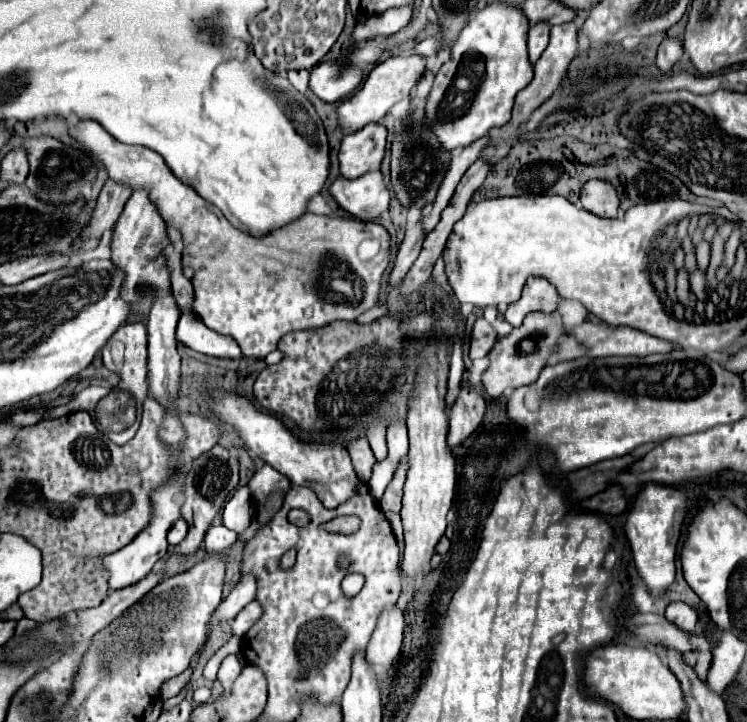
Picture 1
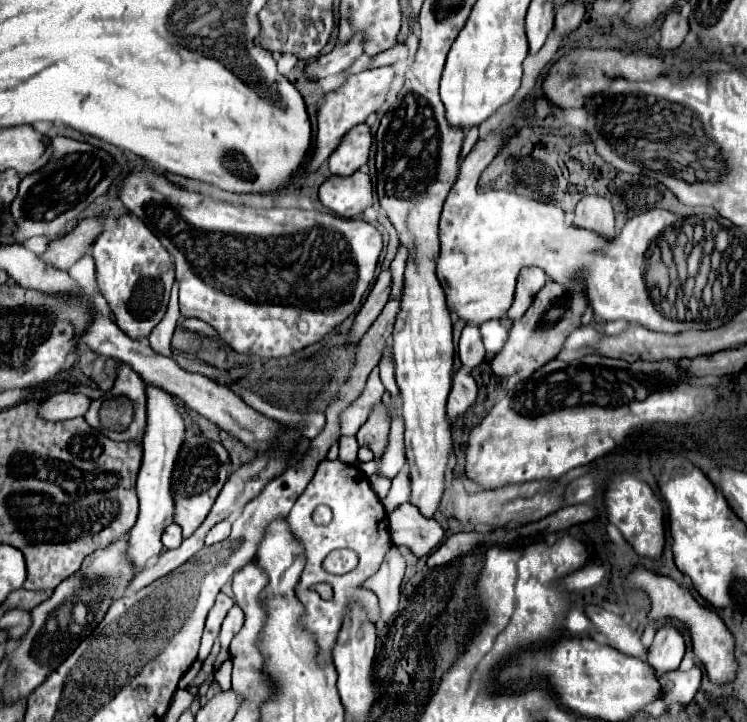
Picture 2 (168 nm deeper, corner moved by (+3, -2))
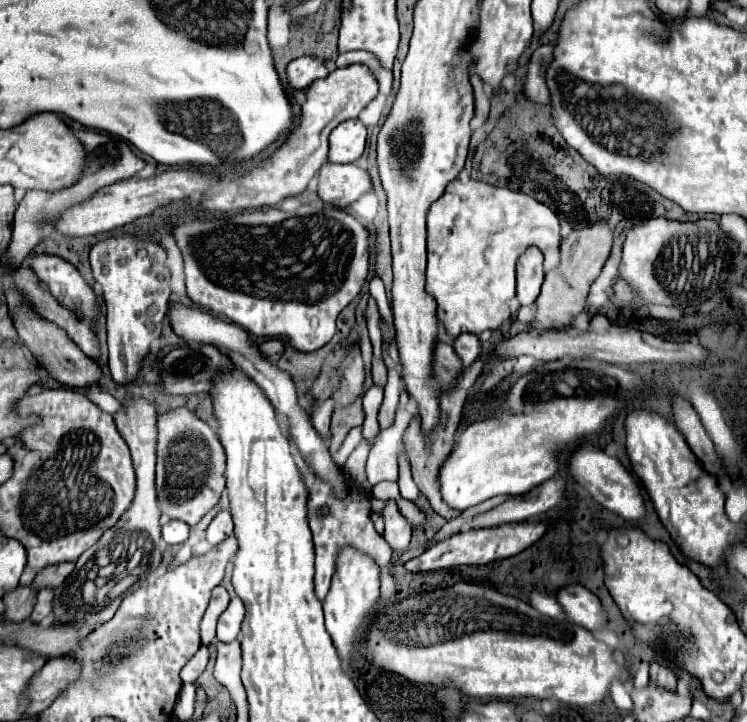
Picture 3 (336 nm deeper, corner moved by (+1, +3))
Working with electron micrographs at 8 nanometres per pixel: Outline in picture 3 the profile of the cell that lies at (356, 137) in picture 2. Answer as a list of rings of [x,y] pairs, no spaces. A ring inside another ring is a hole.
[[[359,119],[337,125],[329,135],[329,161],[331,163],[355,163],[363,155],[367,141],[367,129]]]

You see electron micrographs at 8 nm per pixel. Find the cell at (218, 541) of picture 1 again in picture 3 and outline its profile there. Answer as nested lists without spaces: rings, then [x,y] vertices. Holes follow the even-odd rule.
[[[223,509],[221,513],[217,513],[217,517],[207,527],[207,541],[211,545],[217,545],[225,537],[229,537],[231,533],[233,533],[233,517],[231,517],[231,511],[229,509]]]

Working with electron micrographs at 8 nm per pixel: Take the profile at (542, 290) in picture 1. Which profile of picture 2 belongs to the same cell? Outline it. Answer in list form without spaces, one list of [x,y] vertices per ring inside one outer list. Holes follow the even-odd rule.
[[[527,266],[519,272],[519,278],[517,278],[517,292],[515,292],[515,300],[513,300],[513,306],[509,308],[507,316],[511,320],[519,320],[527,308],[531,306],[531,300],[533,296],[543,288],[543,284],[547,282],[547,276],[541,268],[537,266]]]

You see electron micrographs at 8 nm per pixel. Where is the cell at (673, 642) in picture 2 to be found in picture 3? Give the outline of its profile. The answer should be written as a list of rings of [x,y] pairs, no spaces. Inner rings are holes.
[[[657,661],[651,663],[651,681],[659,687],[665,687],[665,689],[673,689],[677,685],[677,675],[671,667],[667,665],[661,665]]]

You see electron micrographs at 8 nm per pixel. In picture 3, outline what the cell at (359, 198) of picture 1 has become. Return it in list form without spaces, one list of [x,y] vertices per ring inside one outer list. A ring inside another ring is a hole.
[[[327,163],[321,167],[319,197],[325,203],[345,209],[369,191],[371,191],[371,177],[365,169],[357,167],[355,163],[349,165]]]

